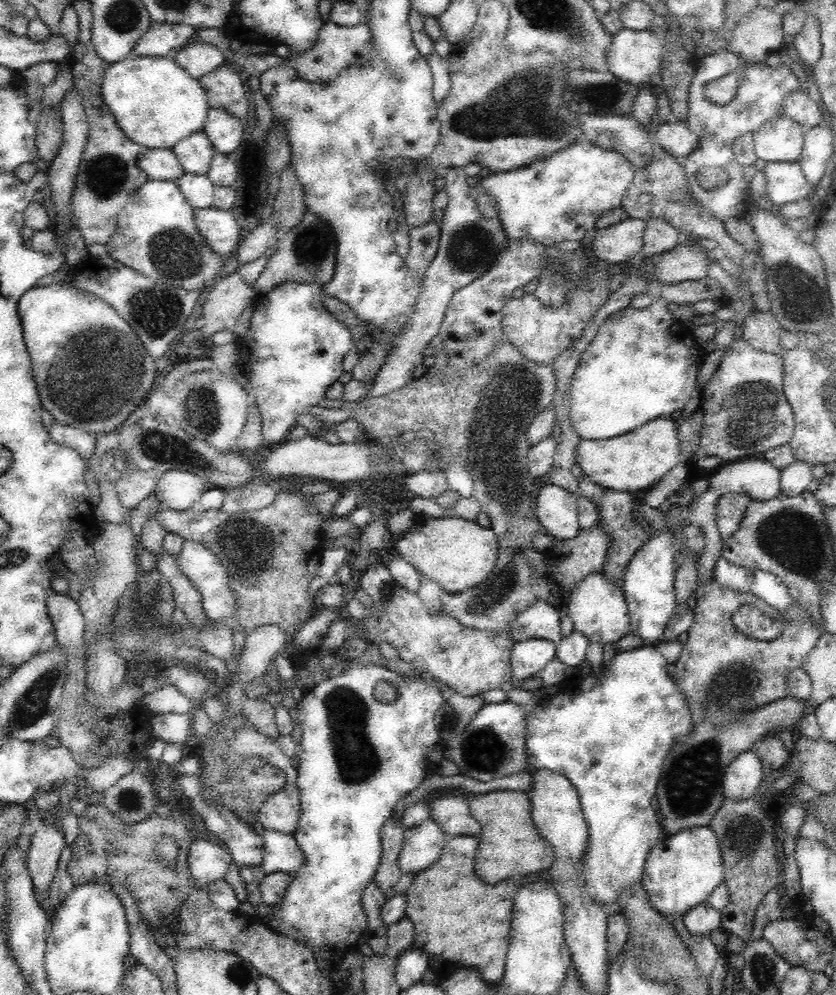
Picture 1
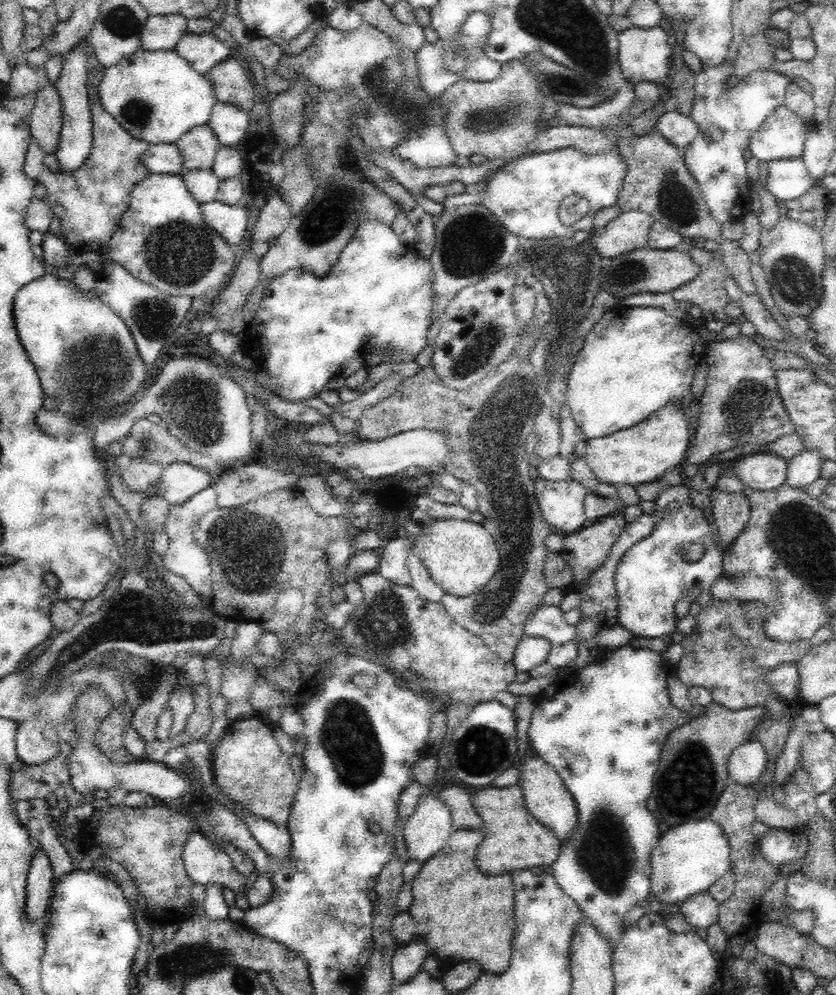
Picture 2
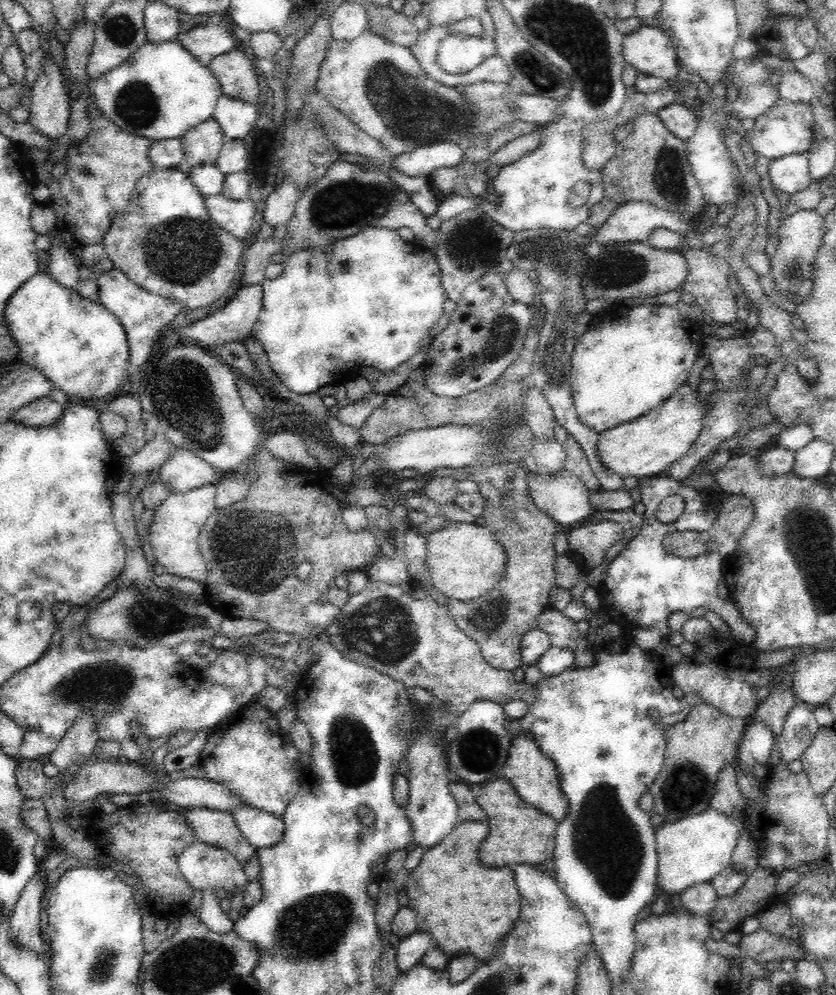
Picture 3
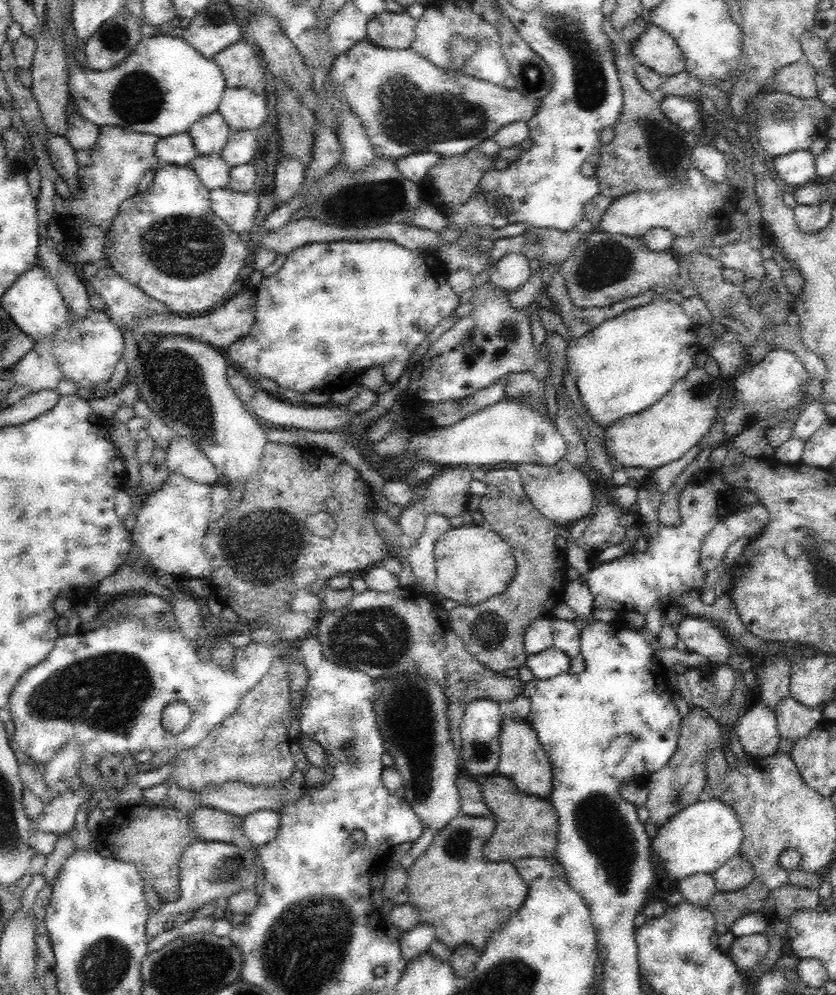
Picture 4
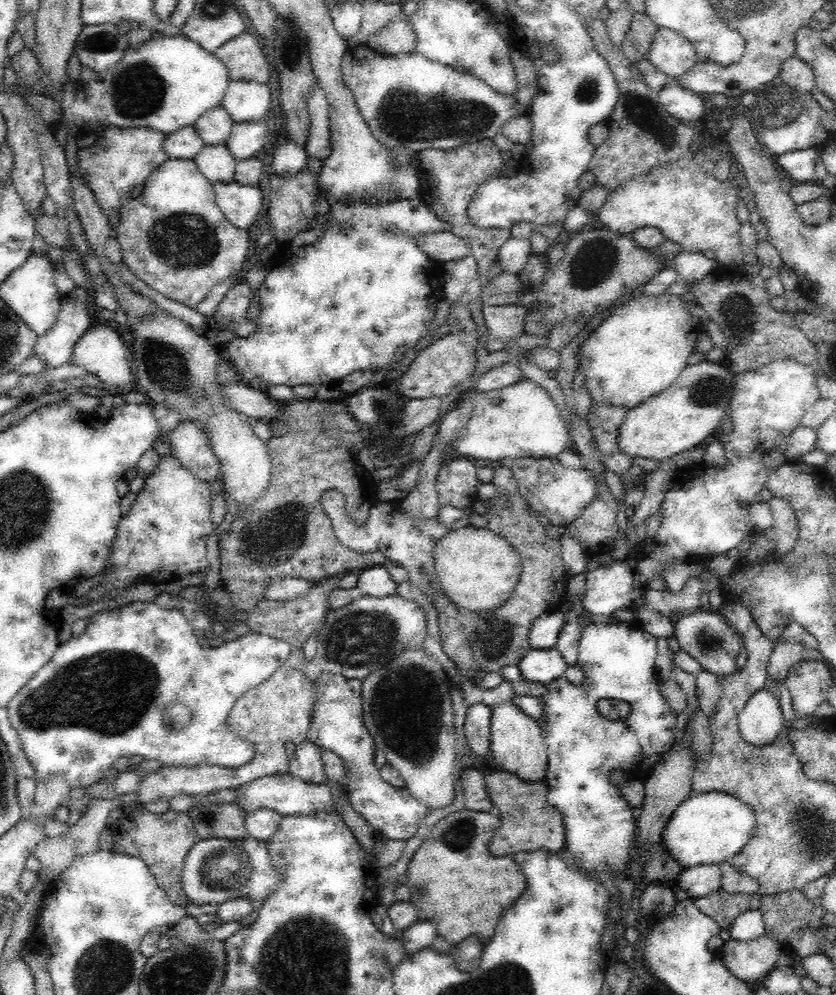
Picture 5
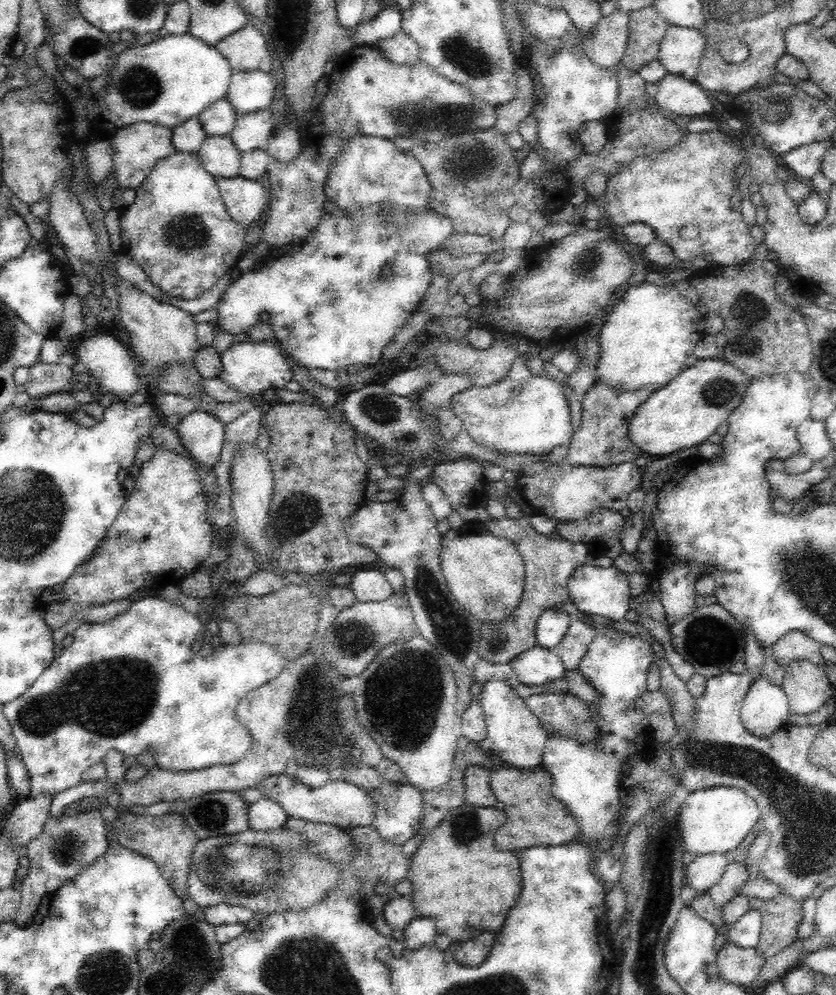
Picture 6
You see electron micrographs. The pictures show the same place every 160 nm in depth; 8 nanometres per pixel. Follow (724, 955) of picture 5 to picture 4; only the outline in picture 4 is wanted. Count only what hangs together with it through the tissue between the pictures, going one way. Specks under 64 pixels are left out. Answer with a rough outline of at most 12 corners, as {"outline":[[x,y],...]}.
{"outline":[[766,933],[735,937],[726,954],[751,972],[768,953]]}

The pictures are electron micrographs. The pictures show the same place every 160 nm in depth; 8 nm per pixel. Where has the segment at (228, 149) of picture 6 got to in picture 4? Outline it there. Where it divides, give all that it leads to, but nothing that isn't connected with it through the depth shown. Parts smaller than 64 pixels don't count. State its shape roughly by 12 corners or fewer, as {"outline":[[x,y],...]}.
{"outline":[[221,154],[199,155],[189,166],[208,190],[227,188],[231,168]]}

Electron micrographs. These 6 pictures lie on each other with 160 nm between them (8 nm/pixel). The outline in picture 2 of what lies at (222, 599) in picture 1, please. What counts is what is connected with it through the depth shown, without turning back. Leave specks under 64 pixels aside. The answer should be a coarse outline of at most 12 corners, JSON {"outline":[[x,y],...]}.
{"outline":[[208,487],[172,507],[164,525],[163,570],[186,579],[206,607],[212,598],[208,553],[192,522],[216,506]]}

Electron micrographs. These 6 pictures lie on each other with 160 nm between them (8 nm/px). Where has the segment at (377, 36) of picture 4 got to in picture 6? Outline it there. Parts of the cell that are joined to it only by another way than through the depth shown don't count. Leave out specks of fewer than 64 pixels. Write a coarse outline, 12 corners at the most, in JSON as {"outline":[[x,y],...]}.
{"outline":[[403,30],[375,42],[394,64],[416,64],[419,46]]}

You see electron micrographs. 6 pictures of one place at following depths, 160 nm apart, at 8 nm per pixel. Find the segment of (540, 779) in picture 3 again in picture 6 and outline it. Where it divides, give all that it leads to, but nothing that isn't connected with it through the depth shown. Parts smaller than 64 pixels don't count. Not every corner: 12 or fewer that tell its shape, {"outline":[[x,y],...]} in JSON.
{"outline":[[510,681],[484,682],[477,699],[484,752],[539,767],[549,732]]}

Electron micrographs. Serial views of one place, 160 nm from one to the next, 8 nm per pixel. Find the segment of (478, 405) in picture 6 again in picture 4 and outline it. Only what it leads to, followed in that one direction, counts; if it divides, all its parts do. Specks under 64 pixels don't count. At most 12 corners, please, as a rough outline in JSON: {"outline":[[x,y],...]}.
{"outline":[[504,399],[412,434],[446,466],[552,466],[567,448],[549,416]]}

